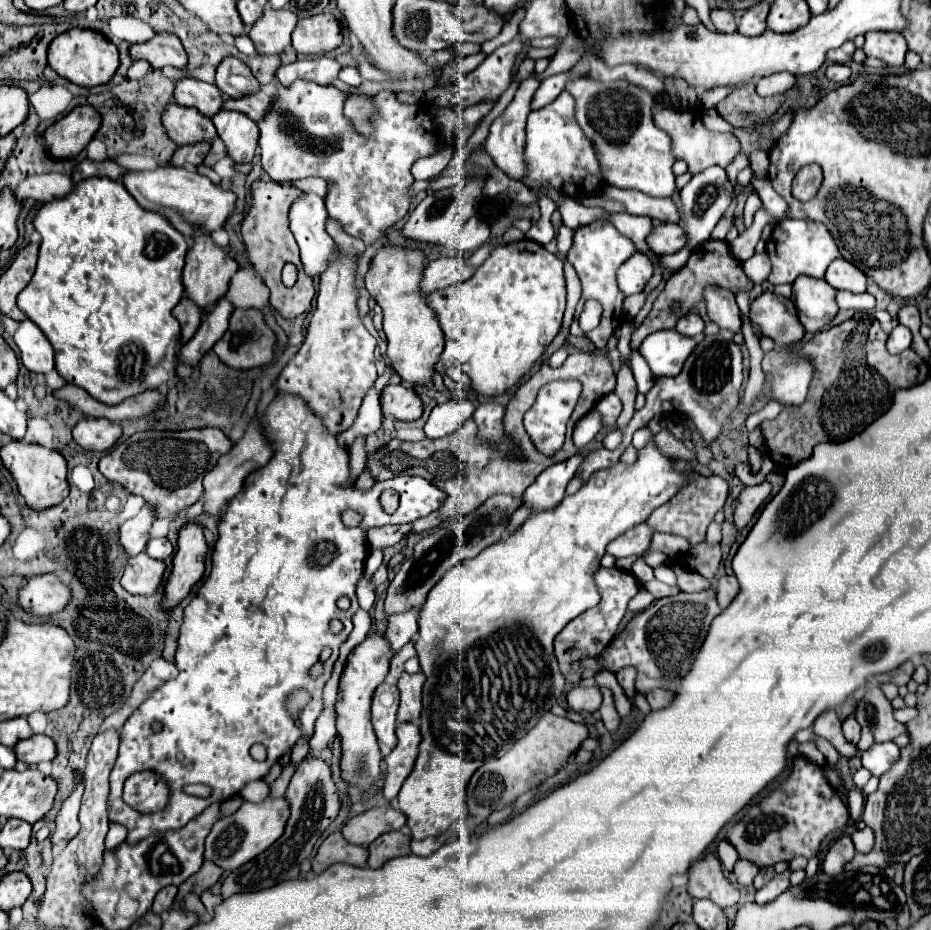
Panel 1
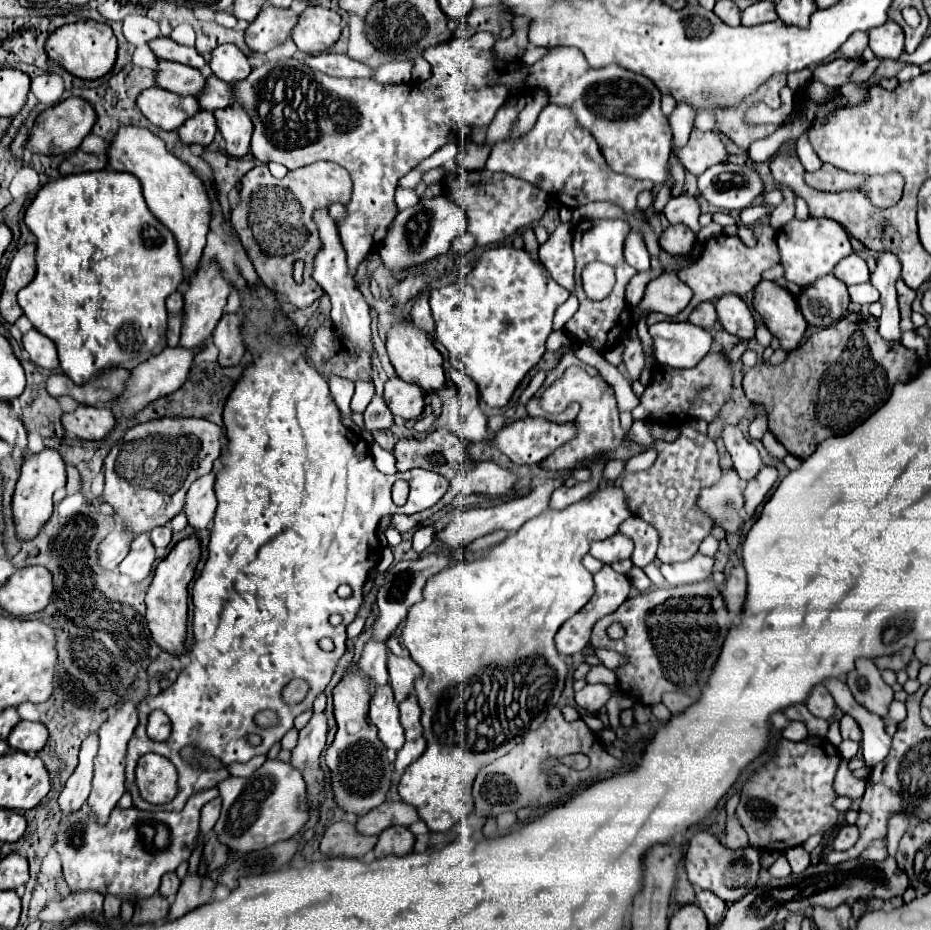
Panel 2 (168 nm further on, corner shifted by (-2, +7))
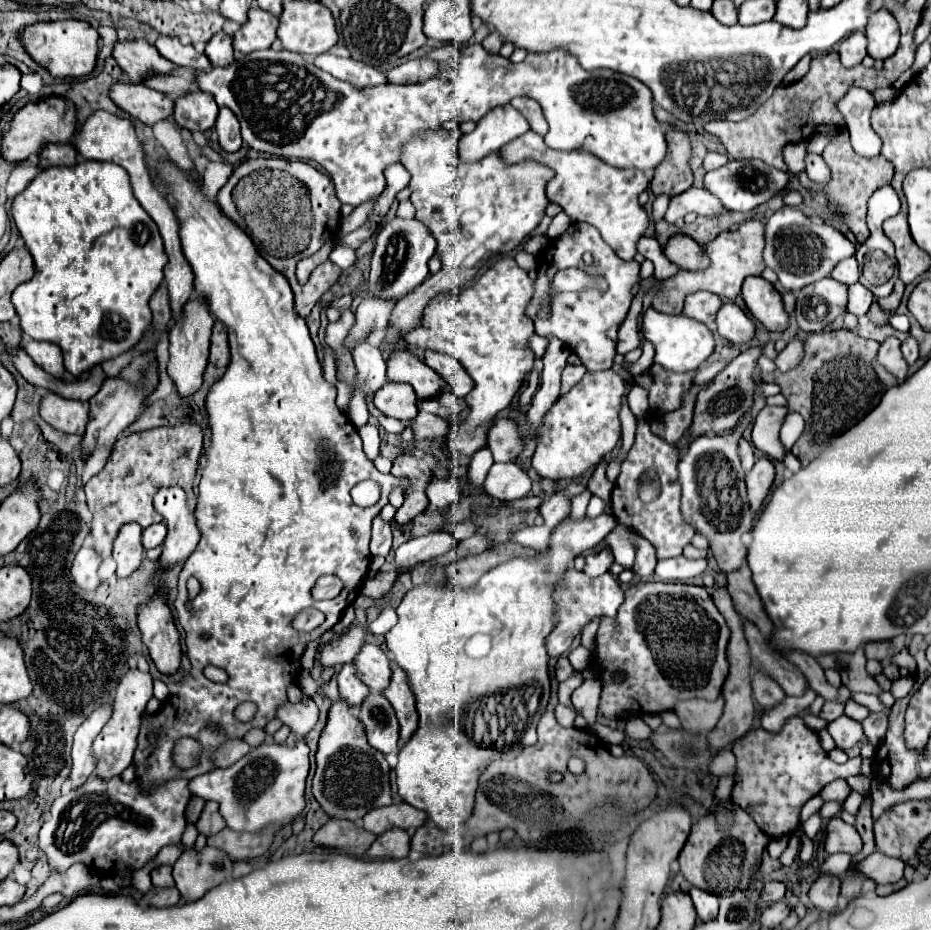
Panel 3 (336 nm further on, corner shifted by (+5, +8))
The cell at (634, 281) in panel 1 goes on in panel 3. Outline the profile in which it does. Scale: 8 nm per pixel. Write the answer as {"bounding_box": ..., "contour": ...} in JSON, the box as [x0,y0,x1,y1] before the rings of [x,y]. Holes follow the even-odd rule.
{"bounding_box":[498,132,650,260],"contour":[[[526,132],[520,138],[504,144],[498,150],[498,156],[506,164],[526,162],[534,160],[542,166],[548,166],[554,170],[554,178],[546,184],[546,194],[550,202],[556,202],[562,206],[562,210],[572,220],[582,220],[592,226],[596,226],[602,234],[602,238],[612,246],[612,250],[622,260],[632,260],[636,254],[636,244],[640,236],[644,236],[648,228],[648,214],[638,204],[638,194],[648,188],[650,180],[640,170],[622,170],[614,168],[602,160],[598,160],[594,154],[586,150],[552,150],[544,144],[544,138],[536,132]]]}

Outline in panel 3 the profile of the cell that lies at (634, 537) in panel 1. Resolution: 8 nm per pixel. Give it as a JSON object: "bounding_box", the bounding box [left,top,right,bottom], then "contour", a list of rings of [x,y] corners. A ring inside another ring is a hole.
{"bounding_box":[584,546,614,576],"contour":[[[600,546],[598,550],[594,548],[586,556],[584,574],[588,574],[588,576],[600,576],[600,574],[608,572],[612,564],[614,564],[614,556],[612,556],[612,552],[610,552],[608,546]]]}

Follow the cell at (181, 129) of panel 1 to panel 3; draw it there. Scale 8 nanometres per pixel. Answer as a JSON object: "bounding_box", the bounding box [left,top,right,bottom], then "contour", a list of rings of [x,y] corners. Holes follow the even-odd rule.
{"bounding_box":[110,82,174,126],"contour":[[[118,82],[110,90],[110,96],[118,108],[138,118],[140,122],[154,126],[160,120],[166,120],[174,112],[174,100],[162,92],[146,88],[146,84]]]}

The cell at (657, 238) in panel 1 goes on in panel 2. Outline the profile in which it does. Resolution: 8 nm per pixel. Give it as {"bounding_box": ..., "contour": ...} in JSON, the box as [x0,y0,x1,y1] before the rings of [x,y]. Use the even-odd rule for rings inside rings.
{"bounding_box":[659,225,695,257],"contour":[[[671,225],[663,231],[659,245],[673,257],[687,257],[695,247],[695,233],[691,229],[685,229],[685,225]]]}

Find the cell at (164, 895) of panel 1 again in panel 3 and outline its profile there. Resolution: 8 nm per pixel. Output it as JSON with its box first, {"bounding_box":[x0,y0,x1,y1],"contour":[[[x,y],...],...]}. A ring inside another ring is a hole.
{"bounding_box":[152,866,174,888],"contour":[[[158,866],[152,870],[152,884],[156,888],[170,888],[174,886],[172,880],[172,866]]]}

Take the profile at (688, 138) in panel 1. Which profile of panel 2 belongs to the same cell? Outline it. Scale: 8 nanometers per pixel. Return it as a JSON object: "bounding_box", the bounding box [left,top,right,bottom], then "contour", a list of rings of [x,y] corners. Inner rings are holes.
{"bounding_box":[677,129,729,175],"contour":[[[693,129],[689,143],[677,149],[677,159],[693,175],[701,175],[705,169],[709,169],[715,163],[725,163],[727,157],[729,157],[727,149],[715,131],[703,133]]]}

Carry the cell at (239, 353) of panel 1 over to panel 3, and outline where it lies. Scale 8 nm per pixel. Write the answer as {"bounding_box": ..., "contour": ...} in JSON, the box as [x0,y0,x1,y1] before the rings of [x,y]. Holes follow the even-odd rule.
{"bounding_box":[210,320,230,368],"contour":[[[216,320],[212,328],[212,344],[210,344],[210,362],[216,368],[226,368],[230,362],[230,350],[228,350],[228,332],[226,326]]]}

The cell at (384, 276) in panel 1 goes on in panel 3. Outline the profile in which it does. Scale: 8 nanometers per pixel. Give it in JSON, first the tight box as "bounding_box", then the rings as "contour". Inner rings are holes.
{"bounding_box":[388,350,446,400],"contour":[[[408,350],[392,352],[388,358],[388,378],[392,382],[406,382],[414,388],[420,400],[436,398],[446,382],[416,354]]]}

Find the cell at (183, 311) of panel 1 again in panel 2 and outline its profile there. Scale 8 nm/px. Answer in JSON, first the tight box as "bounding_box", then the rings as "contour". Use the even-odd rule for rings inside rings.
{"bounding_box":[167,291,183,347],"contour":[[[179,291],[167,297],[167,345],[177,347],[183,323],[183,295]]]}

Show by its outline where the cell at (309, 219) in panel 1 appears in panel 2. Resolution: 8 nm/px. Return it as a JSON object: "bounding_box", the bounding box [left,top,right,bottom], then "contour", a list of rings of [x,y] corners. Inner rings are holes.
{"bounding_box":[313,209,377,357],"contour":[[[319,209],[315,213],[315,221],[319,227],[319,235],[321,235],[321,251],[315,257],[315,273],[313,279],[323,287],[323,291],[331,297],[331,319],[335,323],[335,327],[353,343],[357,345],[361,351],[369,353],[369,357],[377,355],[377,349],[373,347],[371,341],[371,315],[369,315],[369,305],[365,303],[365,297],[361,295],[359,289],[355,289],[355,281],[353,277],[349,277],[347,273],[347,263],[345,263],[345,249],[341,245],[337,227],[333,223],[333,219],[329,217],[327,209]]]}

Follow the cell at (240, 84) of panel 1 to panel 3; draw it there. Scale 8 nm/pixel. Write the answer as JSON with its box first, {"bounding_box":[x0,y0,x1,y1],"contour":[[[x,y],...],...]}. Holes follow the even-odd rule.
{"bounding_box":[206,32,234,66],"contour":[[[218,32],[208,44],[206,44],[206,52],[208,60],[212,62],[212,66],[230,66],[234,62],[234,50],[232,50],[232,38],[224,32]]]}

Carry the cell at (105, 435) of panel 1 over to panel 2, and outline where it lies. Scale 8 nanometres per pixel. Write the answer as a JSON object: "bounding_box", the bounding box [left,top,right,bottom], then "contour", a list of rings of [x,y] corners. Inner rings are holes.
{"bounding_box":[61,405,115,441],"contour":[[[77,405],[75,411],[61,415],[61,425],[67,433],[77,435],[79,439],[95,441],[105,437],[113,429],[115,417],[109,407]]]}

